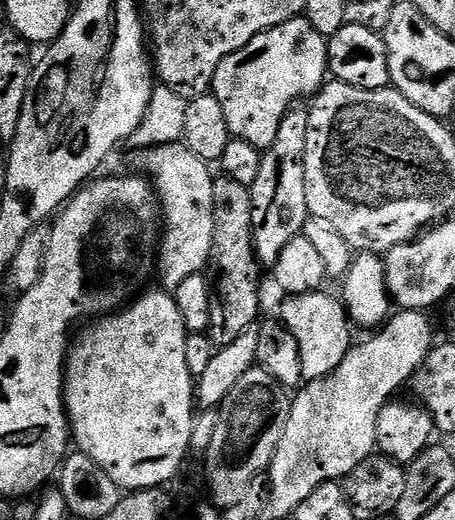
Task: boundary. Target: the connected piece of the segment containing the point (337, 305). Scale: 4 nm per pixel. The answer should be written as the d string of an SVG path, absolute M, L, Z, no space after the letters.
M326 291L305 293L287 296L282 305L280 320L288 327L288 331L292 331L296 347L300 347L300 367L307 382L319 381L321 377L336 371L336 367L344 363L344 355L348 355L352 344L350 315L346 312L345 304L337 296L334 297L329 297Z

